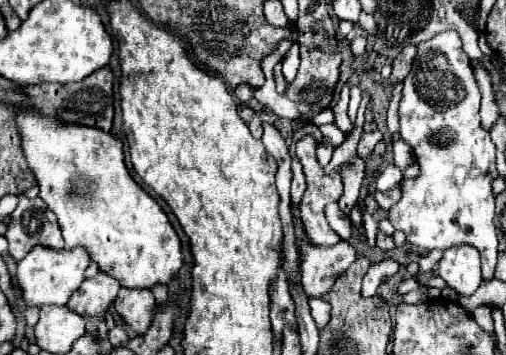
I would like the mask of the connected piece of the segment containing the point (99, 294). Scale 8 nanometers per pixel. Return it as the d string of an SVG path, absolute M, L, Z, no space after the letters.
M99 273L93 279L85 279L81 287L71 295L69 307L73 311L79 311L81 315L95 315L103 317L109 307L115 303L115 297L121 289L121 283L117 279L111 279L111 275Z

